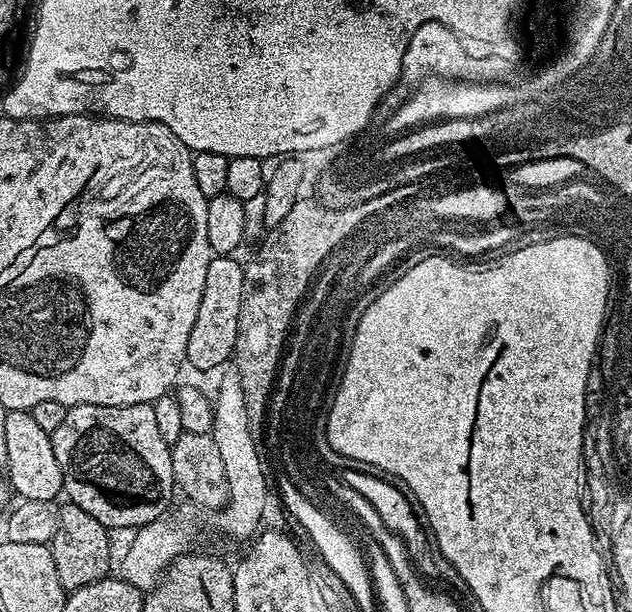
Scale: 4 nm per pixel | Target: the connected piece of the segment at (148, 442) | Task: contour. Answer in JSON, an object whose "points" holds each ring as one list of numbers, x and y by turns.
{"points":[[152,404,71,406,51,437,63,472,64,497,91,512,99,524,132,531,170,513,169,501,175,495,171,443,159,432]]}

